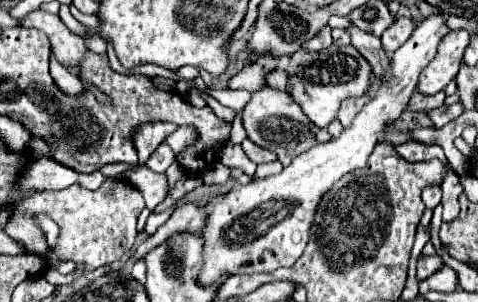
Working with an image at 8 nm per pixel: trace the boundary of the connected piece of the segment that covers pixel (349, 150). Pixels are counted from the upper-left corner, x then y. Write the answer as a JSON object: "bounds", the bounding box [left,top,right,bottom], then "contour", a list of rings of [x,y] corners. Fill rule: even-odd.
{"bounds":[198,16,448,286],"contour":[[[430,16],[416,26],[410,40],[402,44],[390,58],[390,68],[382,78],[382,86],[376,96],[356,114],[352,124],[342,130],[342,134],[326,144],[316,144],[310,150],[298,154],[290,166],[280,174],[252,180],[240,190],[218,198],[210,206],[208,222],[204,226],[204,270],[198,278],[198,284],[208,286],[218,280],[224,272],[228,274],[262,274],[274,272],[280,266],[294,264],[310,238],[310,226],[318,208],[322,194],[332,188],[346,172],[362,168],[378,144],[386,126],[394,124],[418,84],[420,72],[434,60],[438,42],[448,34],[448,26],[442,16]]]}

